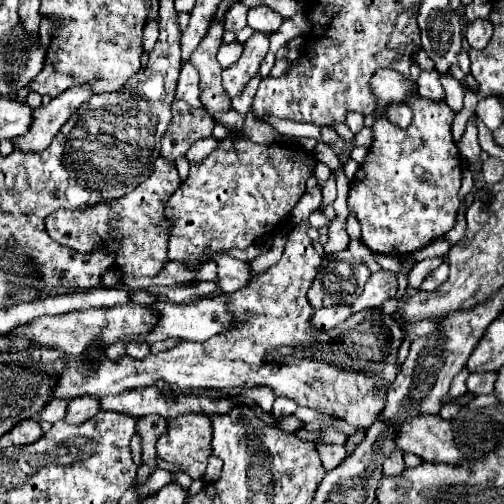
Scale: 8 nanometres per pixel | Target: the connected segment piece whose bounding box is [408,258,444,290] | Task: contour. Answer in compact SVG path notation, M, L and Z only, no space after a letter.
M428 258L428 260L416 262L414 268L412 268L410 274L408 274L408 284L418 290L420 284L424 282L424 278L426 278L434 268L438 268L442 262L444 262L444 258Z

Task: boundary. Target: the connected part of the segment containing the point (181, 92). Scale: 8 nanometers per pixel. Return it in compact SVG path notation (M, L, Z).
M184 62L180 78L178 78L176 98L184 100L184 102L188 102L196 108L196 106L202 106L198 94L200 94L200 90L198 90L198 72L196 72L196 68L192 68L190 62Z

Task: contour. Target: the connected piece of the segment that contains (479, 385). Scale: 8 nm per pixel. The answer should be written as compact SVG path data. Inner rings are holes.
M484 372L484 374L470 374L466 380L470 394L490 394L494 390L496 372Z

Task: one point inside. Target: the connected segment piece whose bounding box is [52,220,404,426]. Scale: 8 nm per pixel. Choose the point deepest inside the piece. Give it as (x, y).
(345, 371)

